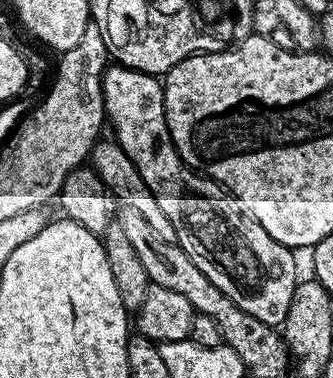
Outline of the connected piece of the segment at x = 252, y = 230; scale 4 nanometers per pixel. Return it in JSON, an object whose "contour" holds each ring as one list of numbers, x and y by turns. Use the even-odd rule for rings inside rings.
{"contour":[[112,65,104,73,104,114,107,122,112,123,116,130,115,142,134,161,142,181,154,193,154,201,162,208,162,213,170,221,176,234,175,243,234,301,238,309,250,313,250,317,258,317,266,325,279,328,288,316,290,301,294,297,294,289,298,282,296,276,296,259,293,248,282,245,262,229,257,219,253,219,235,195,224,190,213,179,207,178,186,166,182,157,176,152,172,138,168,132,168,122,164,120,164,88,161,80,154,75,147,75,144,71,131,71,128,67]]}

